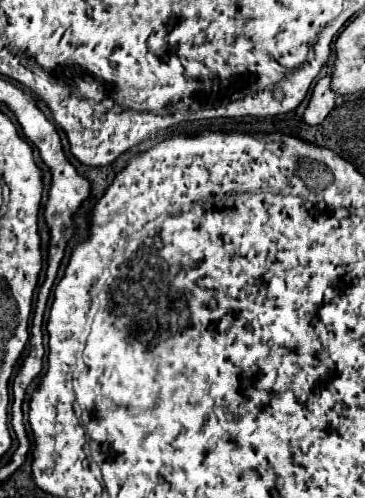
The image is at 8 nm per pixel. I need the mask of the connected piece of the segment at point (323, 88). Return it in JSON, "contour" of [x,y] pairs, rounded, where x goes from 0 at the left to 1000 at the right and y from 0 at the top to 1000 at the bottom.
{"contour":[[[888,153],[866,165],[860,181],[855,181],[855,197],[844,205],[844,217],[827,233],[827,241],[844,253],[871,253],[888,245],[888,237],[904,229],[904,221],[915,217],[921,205],[921,189],[904,181],[904,157]]]}

